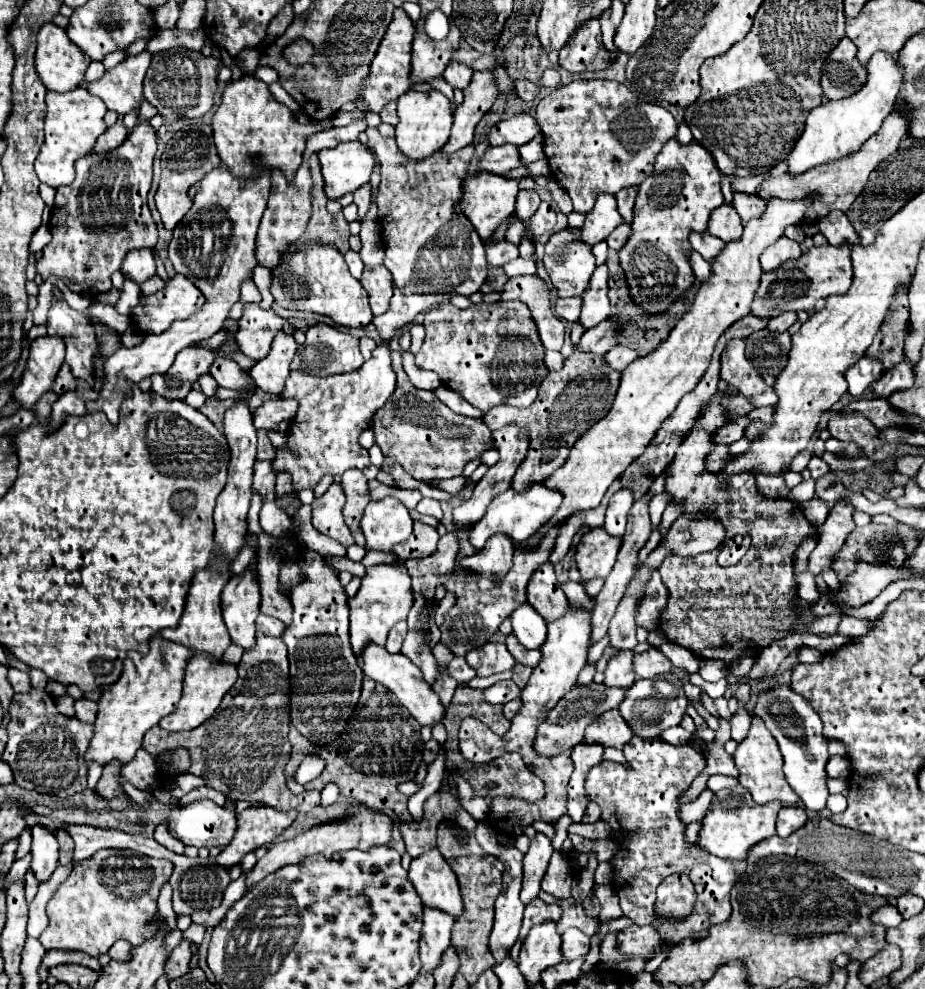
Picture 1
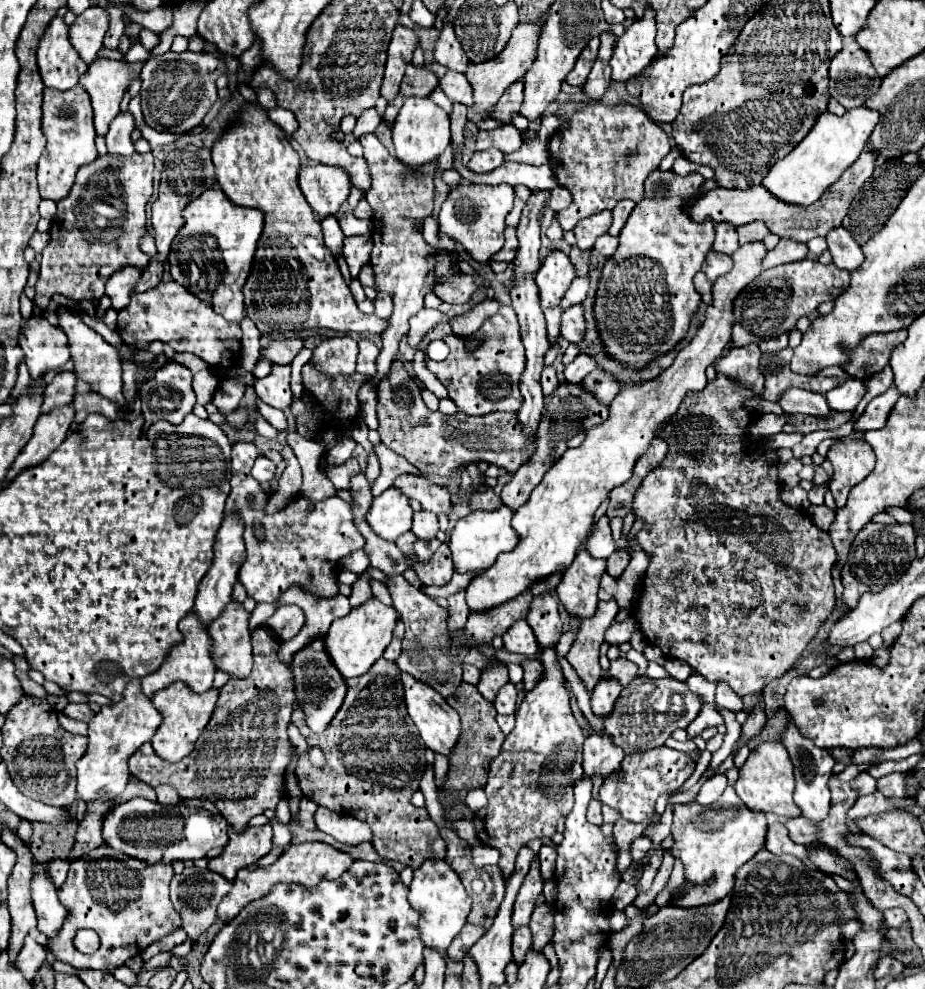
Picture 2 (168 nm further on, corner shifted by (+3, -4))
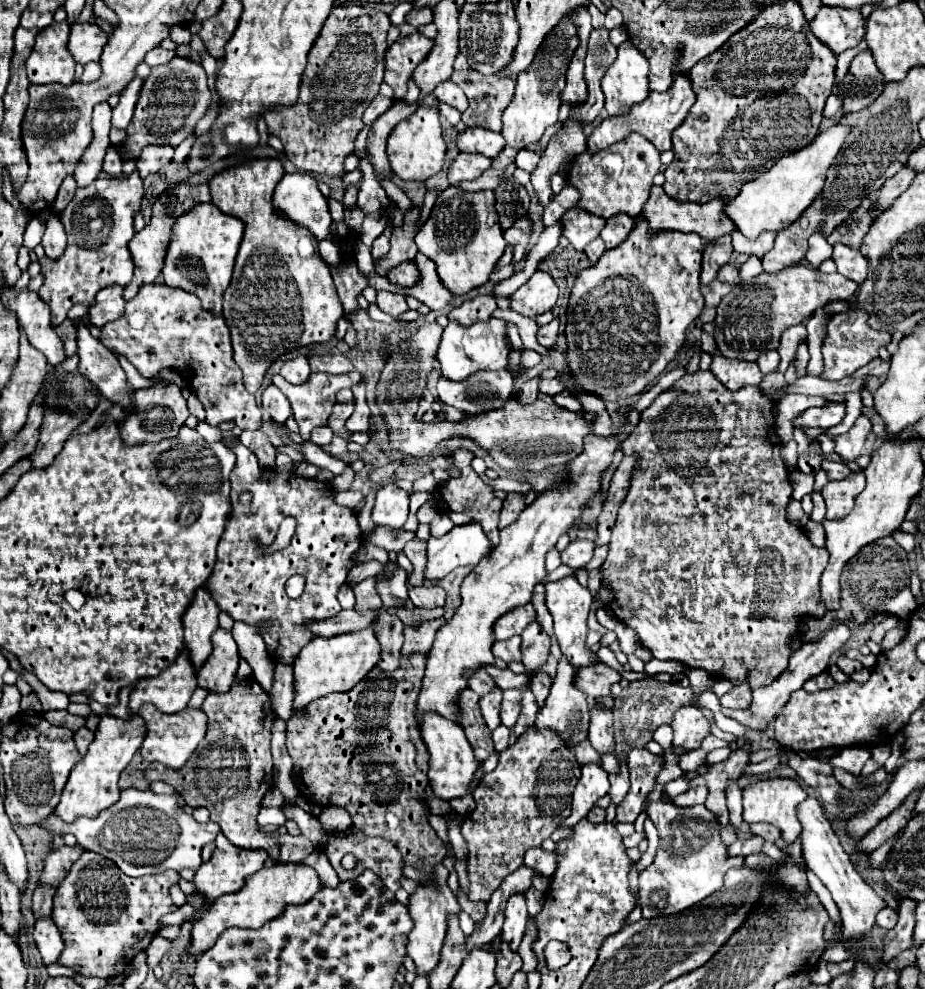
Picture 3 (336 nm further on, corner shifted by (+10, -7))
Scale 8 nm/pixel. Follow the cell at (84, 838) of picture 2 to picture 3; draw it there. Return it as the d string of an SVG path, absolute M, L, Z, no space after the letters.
M74 845L74 847L58 847L54 849L48 857L46 857L46 867L40 875L40 883L48 883L48 885L60 885L62 879L66 877L66 873L70 871L70 867L80 859L80 855L84 853L82 845Z

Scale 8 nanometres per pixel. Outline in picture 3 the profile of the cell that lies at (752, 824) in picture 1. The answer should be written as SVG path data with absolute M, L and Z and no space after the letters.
M646 801L646 813L654 821L654 825L660 833L660 847L656 851L654 863L640 873L640 905L642 905L644 917L674 915L674 913L694 907L696 903L700 903L714 891L722 889L722 877L728 869L742 867L744 857L728 857L728 847L722 843L722 837L720 837L718 819L714 819L714 815L712 815L712 819L708 821L706 819L708 809L704 805L686 809L686 807L676 807L676 805L664 803L664 801L652 801L652 803Z

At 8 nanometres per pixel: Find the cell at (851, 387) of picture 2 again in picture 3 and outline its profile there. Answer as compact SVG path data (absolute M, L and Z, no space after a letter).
M826 401L824 407L814 407L806 409L802 415L792 419L794 427L820 427L828 429L832 425L838 425L846 415L846 405L844 403L834 403Z

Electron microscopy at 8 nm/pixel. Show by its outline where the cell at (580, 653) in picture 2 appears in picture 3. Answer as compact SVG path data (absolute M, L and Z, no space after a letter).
M562 657L558 661L558 673L554 677L550 695L546 699L546 705L538 711L538 717L536 717L538 729L554 729L570 745L576 745L578 741L584 741L588 737L588 723L590 723L590 707L588 707L588 701L586 701L586 693L582 693L574 685L576 673L578 673L578 667L574 667L566 657Z

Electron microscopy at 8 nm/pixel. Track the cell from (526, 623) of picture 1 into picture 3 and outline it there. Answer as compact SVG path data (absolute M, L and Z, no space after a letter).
M510 637L506 641L496 641L492 645L492 653L494 657L500 657L504 659L506 663L512 663L512 661L520 661L520 637Z

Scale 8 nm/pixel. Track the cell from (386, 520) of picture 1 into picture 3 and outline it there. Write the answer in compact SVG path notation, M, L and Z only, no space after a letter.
M386 483L378 495L372 509L372 521L378 527L400 529L408 519L408 493L398 489L394 483Z

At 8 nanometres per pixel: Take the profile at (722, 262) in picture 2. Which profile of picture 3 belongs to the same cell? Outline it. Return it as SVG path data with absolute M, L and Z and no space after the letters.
M730 263L722 265L722 269L718 271L718 281L728 281L728 283L736 283L738 281L738 269Z

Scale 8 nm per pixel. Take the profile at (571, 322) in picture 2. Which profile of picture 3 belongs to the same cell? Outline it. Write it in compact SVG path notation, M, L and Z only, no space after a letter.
M554 319L552 323L544 325L538 329L538 343L544 345L544 347L554 347L556 345L556 339L558 339L558 331L560 331L560 321Z

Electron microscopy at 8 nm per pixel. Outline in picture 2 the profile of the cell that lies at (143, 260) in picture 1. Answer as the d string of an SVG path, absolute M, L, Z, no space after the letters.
M135 266L117 270L117 274L113 274L113 278L109 278L109 282L105 286L105 294L109 296L113 310L121 310L129 304L131 292L133 292L135 284L139 282L139 278L141 278L141 270Z

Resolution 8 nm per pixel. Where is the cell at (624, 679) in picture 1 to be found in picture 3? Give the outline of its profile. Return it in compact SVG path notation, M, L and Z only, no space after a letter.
M598 705L592 707L588 739L600 755L614 753L614 729L612 729L612 711L610 709L598 707Z

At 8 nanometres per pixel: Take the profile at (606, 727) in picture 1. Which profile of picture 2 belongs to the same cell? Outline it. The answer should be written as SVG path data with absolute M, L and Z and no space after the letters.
M591 734L587 736L585 744L583 744L583 770L587 778L609 778L609 774L613 774L613 770L617 770L621 766L623 760L623 750L619 746L613 744L613 740L603 734Z

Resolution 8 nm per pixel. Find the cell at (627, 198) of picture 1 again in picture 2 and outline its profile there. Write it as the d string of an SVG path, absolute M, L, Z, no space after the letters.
M621 200L621 202L617 202L617 206L613 208L613 224L611 224L611 228L609 228L609 234L619 236L621 228L625 226L625 222L627 222L627 218L629 218L629 214L631 214L633 208L635 208L635 202L631 202L631 200Z

